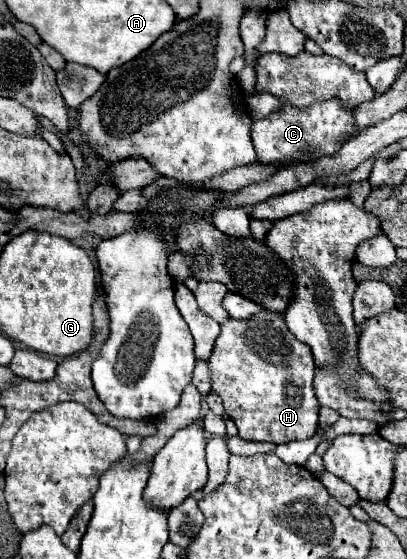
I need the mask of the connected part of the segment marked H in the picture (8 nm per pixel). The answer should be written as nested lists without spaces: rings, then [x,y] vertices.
[[[262,310],[250,320],[224,322],[220,326],[220,336],[216,338],[216,344],[208,362],[212,372],[212,390],[222,396],[224,412],[234,420],[238,428],[238,436],[242,440],[286,444],[292,440],[310,438],[318,430],[320,404],[312,388],[316,364],[312,360],[310,348],[304,342],[294,338],[294,334],[284,324],[282,314]]]

